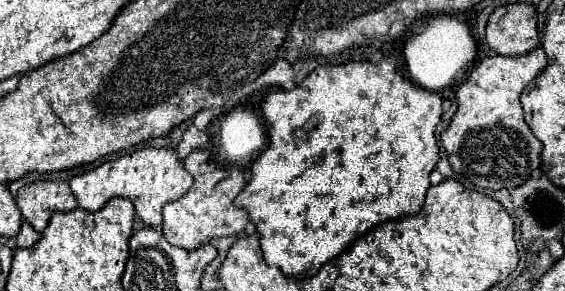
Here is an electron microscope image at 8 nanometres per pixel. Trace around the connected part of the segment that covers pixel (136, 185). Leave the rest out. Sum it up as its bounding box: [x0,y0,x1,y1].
[70,147,194,227]

